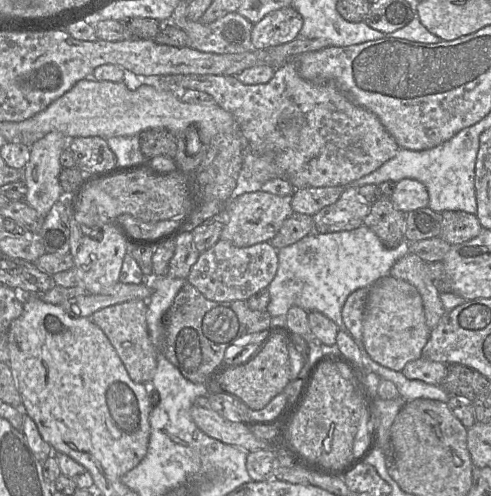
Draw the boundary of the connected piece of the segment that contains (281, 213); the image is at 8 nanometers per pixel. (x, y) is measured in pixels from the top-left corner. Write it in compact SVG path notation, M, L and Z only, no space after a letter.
M263 191L237 194L229 202L224 203L224 227L220 239L236 247L268 242L292 213L294 212L291 207L291 196L277 196Z

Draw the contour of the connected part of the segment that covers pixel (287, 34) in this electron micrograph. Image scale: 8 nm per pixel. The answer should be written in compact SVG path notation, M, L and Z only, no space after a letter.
M293 7L275 10L253 24L253 50L268 49L291 42L299 36L302 26L303 19Z

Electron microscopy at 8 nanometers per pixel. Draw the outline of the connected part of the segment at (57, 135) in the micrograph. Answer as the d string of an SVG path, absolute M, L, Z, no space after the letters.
M50 132L30 146L30 159L22 170L27 186L25 201L43 218L52 206L64 199L59 175L60 156L67 148L68 138L60 132Z

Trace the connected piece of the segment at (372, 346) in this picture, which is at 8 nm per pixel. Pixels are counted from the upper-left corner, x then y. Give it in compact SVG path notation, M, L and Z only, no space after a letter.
M387 275L369 287L363 314L362 342L374 362L401 371L408 362L421 357L430 331L425 321L421 296L413 285Z

